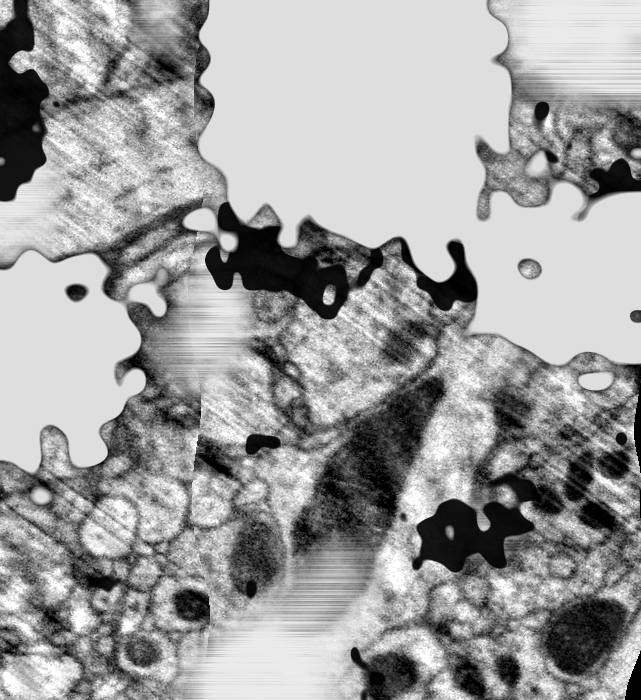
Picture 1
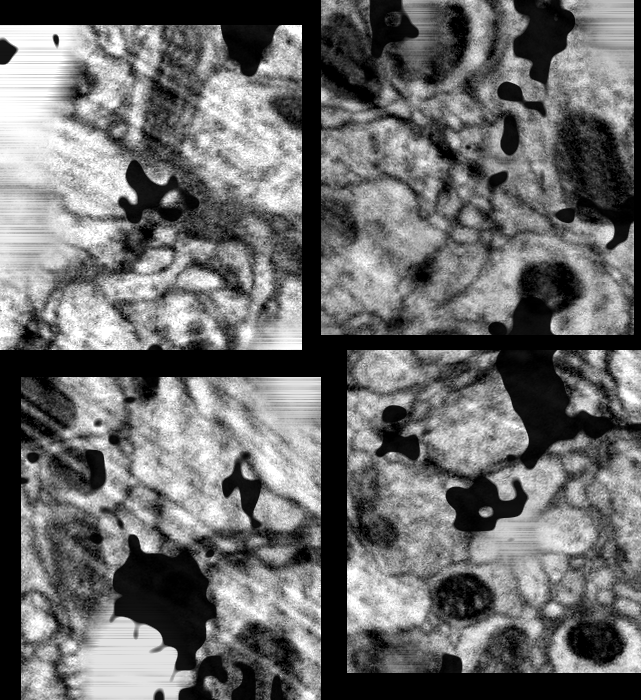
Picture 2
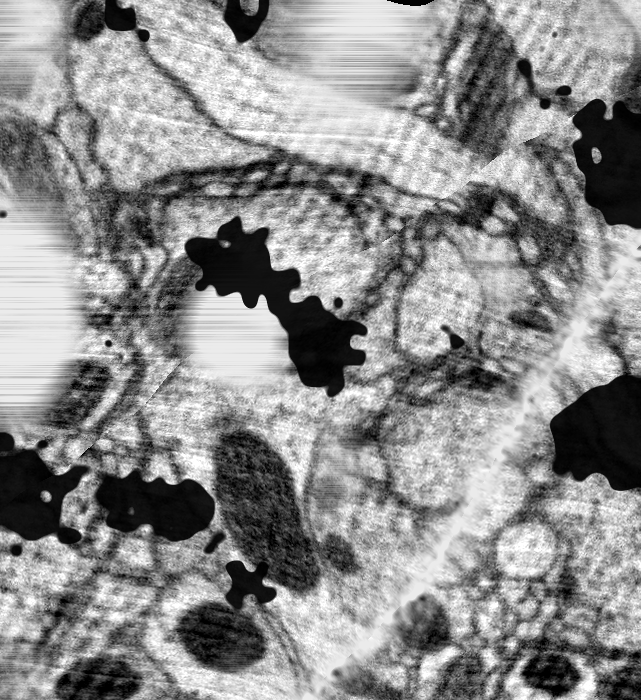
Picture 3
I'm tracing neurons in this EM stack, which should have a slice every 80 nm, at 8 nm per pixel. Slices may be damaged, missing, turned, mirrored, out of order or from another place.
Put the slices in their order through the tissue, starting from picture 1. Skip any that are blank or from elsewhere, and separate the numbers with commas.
1, 3, 2

